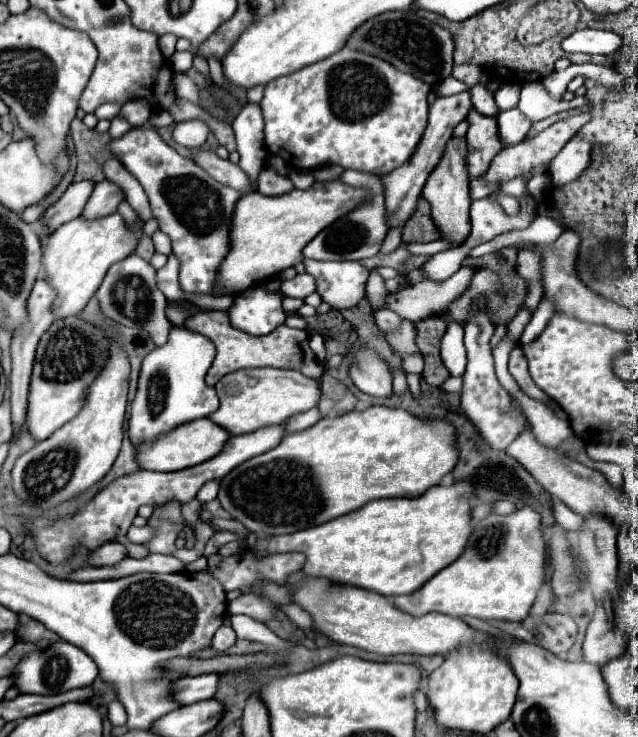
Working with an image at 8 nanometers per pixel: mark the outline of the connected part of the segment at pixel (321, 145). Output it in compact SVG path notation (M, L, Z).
M345 46L323 62L315 62L265 86L265 96L261 100L265 118L265 146L269 154L281 156L293 168L313 170L323 164L337 164L341 168L351 168L381 178L409 162L415 154L427 128L427 96L429 84L423 80L397 70L377 56Z

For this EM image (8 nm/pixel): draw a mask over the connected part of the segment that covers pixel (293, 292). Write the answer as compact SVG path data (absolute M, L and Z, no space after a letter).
M297 274L293 280L285 280L281 284L281 290L285 292L285 296L293 296L293 298L307 298L309 294L313 294L317 290L315 278L309 274Z

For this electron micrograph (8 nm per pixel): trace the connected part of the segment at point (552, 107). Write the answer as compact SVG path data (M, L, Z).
M527 84L521 90L521 98L519 98L517 108L521 110L523 116L527 116L535 122L535 120L541 120L541 118L547 118L547 116L559 112L561 104L563 102L551 100L543 86L539 88L537 84Z

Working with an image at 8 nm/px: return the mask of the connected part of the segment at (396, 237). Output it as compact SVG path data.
M391 228L389 232L387 232L387 236L385 236L385 240L383 240L383 244L381 244L381 254L387 254L387 252L393 252L397 246L399 246L399 242L401 242L401 228Z

